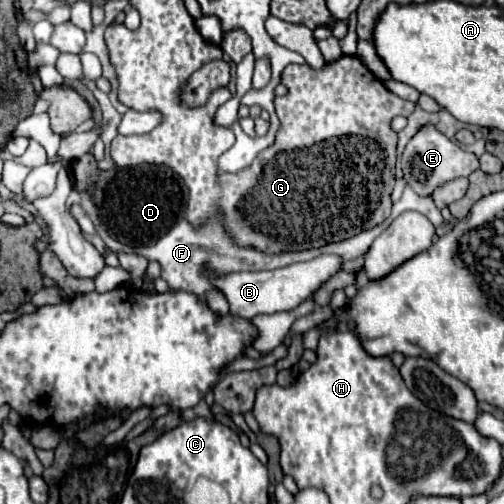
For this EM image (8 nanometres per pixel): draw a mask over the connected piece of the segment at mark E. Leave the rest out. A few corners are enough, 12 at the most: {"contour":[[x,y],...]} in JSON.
{"contour":[[432,123],[408,141],[404,177],[418,195],[468,177],[478,157]]}

